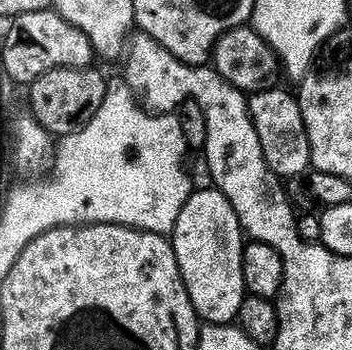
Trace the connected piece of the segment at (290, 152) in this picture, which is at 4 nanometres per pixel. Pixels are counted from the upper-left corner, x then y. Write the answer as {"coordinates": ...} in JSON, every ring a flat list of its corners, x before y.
{"coordinates":[[277,90,252,92,248,96,249,112,253,118,255,133,259,133,259,145,263,145,263,157,267,165,278,177,288,181,310,170,311,141,307,137,307,125,303,121,298,96]]}

